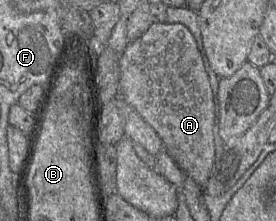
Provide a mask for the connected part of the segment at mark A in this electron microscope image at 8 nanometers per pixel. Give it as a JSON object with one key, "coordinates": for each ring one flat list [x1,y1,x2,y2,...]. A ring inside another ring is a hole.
{"coordinates":[[154,22,140,37,129,41,119,56,120,80,118,96,132,106,155,130,164,150,182,172,203,187,210,175,214,160,213,94,202,57,189,29,180,23]]}

